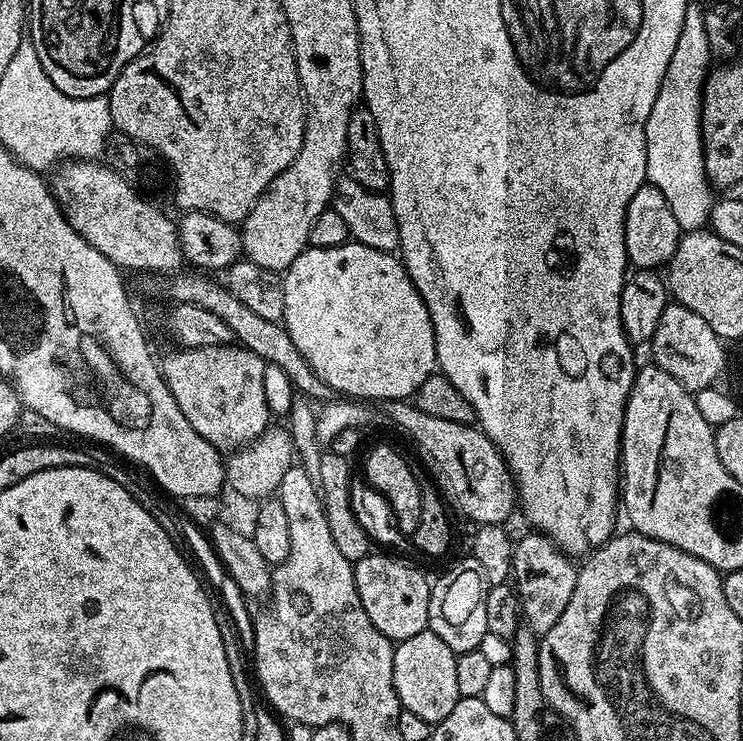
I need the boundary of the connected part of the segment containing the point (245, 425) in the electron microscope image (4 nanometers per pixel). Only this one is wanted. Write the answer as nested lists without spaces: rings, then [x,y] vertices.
[[[231,343],[176,351],[162,360],[162,371],[170,394],[174,394],[174,402],[178,402],[178,410],[186,414],[186,422],[206,442],[221,450],[239,450],[257,440],[270,424],[262,386],[265,360],[250,349]]]

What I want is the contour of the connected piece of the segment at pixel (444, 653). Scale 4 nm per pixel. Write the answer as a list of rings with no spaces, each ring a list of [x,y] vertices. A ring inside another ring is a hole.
[[[429,628],[399,641],[395,645],[394,684],[401,707],[431,724],[446,718],[461,698],[455,675],[456,657],[457,653]]]

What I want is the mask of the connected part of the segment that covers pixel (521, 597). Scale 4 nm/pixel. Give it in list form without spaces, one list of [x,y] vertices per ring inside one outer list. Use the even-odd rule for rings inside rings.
[[[535,530],[529,533],[529,536],[515,541],[511,579],[514,581],[523,623],[531,628],[537,637],[542,637],[548,633],[550,626],[554,626],[554,622],[558,622],[558,618],[562,618],[562,610],[566,610],[570,594],[576,592],[578,568],[573,557],[562,552],[549,536]]]

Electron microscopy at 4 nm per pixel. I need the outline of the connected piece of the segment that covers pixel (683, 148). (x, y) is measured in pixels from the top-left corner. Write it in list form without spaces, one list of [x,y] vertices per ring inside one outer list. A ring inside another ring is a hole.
[[[689,2],[686,18],[682,18],[682,34],[678,34],[678,46],[670,57],[670,66],[662,78],[658,98],[650,118],[646,118],[646,174],[647,183],[662,190],[670,204],[678,226],[684,232],[703,229],[711,221],[714,203],[714,185],[708,179],[704,165],[704,139],[700,123],[704,105],[704,84],[708,80],[714,53],[706,38],[705,5]]]

